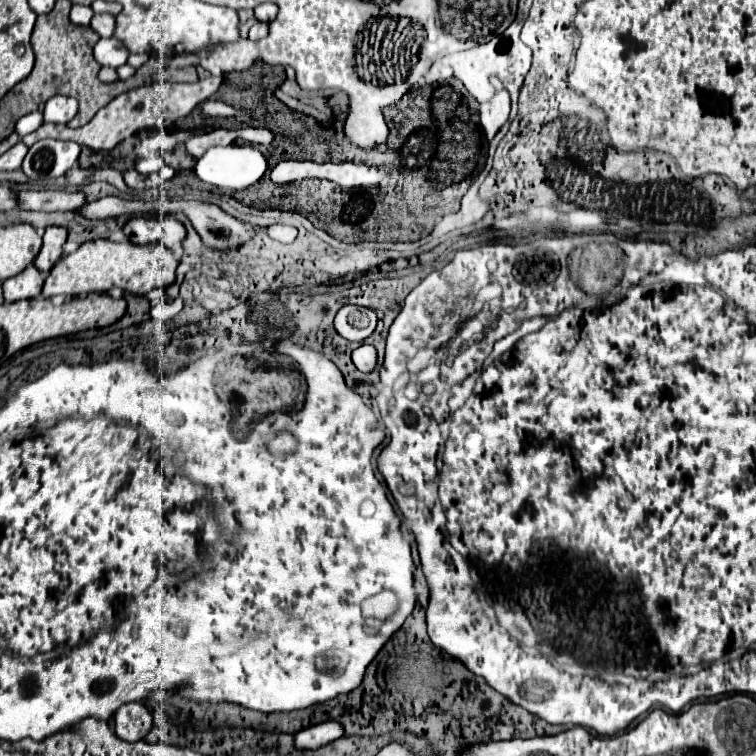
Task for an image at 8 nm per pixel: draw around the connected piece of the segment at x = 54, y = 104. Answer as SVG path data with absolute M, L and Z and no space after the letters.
M54 96L46 102L44 108L44 120L46 122L56 122L56 124L66 124L70 122L78 112L78 102L68 96Z

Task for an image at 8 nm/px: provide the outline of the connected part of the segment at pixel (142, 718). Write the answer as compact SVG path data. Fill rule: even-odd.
M140 702L124 704L116 712L114 722L116 722L118 738L122 738L126 742L138 742L138 740L146 738L146 734L154 728L152 712Z

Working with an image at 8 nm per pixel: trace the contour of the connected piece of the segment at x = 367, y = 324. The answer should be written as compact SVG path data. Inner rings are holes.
M346 304L336 314L334 328L350 342L364 342L376 328L376 312L370 308Z

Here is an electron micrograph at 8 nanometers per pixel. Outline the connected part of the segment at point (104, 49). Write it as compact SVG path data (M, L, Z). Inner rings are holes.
M100 38L94 46L94 58L100 66L110 66L110 68L120 68L128 62L128 48L116 38Z

